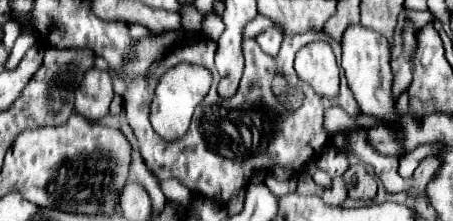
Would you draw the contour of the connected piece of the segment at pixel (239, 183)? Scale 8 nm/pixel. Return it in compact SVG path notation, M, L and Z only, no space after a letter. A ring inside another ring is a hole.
M311 31L305 35L291 35L291 37L285 35L281 53L277 57L265 55L259 49L255 39L243 41L245 73L241 77L241 87L237 89L237 93L229 99L219 99L211 91L201 105L203 111L193 115L191 127L185 133L185 137L181 137L173 143L163 141L151 129L149 113L147 113L147 107L153 97L153 89L161 75L161 69L169 69L179 61L189 61L189 63L197 63L197 65L211 69L213 55L217 51L217 43L209 37L181 43L177 49L173 49L173 53L169 53L169 57L157 57L157 73L153 73L151 77L147 71L139 73L139 77L125 77L125 73L123 73L123 79L127 81L127 91L123 95L126 117L133 129L141 159L147 165L147 169L159 181L177 179L183 185L187 185L195 195L209 197L209 199L217 201L219 205L225 205L235 191L243 189L249 183L255 169L269 169L273 165L283 165L293 171L301 171L301 167L305 163L313 161L313 157L317 159L331 141L331 133L327 133L323 129L323 111L331 105L339 105L351 117L359 115L357 101L355 101L351 89L347 87L347 79L345 79L343 71L341 71L341 85L345 85L345 87L339 91L339 95L327 99L327 97L317 95L313 89L307 89L305 91L307 99L305 99L303 107L299 109L299 115L277 115L275 97L271 93L271 81L277 71L285 73L287 81L291 85L301 87L301 81L295 77L293 59L295 59L295 53L303 45L317 41L317 39L321 39L319 31ZM261 113L265 113L265 115L261 115Z

